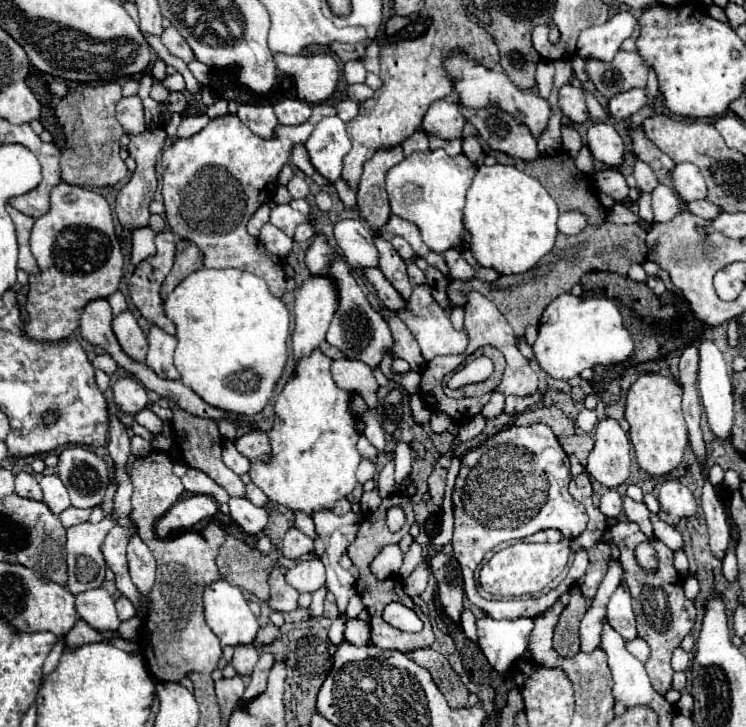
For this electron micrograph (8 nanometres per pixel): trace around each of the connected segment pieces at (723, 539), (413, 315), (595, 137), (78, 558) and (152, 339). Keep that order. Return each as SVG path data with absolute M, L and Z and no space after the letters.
M705 483L703 487L703 497L701 497L701 507L707 519L709 527L709 547L711 553L717 559L723 559L729 547L729 525L727 525L727 515L723 511L723 505L717 499L715 487Z
M427 285L415 287L411 297L407 299L405 309L399 309L397 315L407 325L407 329L413 333L413 337L417 339L425 361L431 361L437 355L459 355L465 351L465 347L469 343L467 333L455 331L451 321L449 321L449 315L435 303L435 299L431 299L431 289Z
M595 123L587 131L587 145L593 157L607 167L621 167L625 159L625 141L611 123Z
M105 517L99 523L85 521L67 529L67 587L73 595L103 585L107 565L101 553L101 543L113 525L115 521Z
M151 325L147 339L149 339L149 351L147 351L145 365L151 367L159 377L179 379L179 373L173 365L173 353L177 347L177 337L165 333L157 325Z

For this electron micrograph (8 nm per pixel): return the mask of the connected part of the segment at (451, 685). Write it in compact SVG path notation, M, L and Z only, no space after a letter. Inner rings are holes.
M427 647L427 649L417 649L417 651L413 651L409 657L411 657L417 665L425 667L425 669L431 673L435 685L437 685L439 691L445 695L449 707L461 709L461 707L467 705L467 695L469 695L469 693L467 693L465 685L459 681L457 673L451 669L449 661L447 661L439 651Z

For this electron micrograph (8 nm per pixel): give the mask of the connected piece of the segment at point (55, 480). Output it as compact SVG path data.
M41 475L39 485L41 485L43 495L45 495L43 503L51 509L51 513L59 515L61 511L65 511L71 505L69 493L57 475Z

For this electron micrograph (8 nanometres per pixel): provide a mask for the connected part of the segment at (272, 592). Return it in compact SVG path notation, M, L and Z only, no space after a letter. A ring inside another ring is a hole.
M273 567L271 573L269 573L269 599L267 599L267 605L273 611L289 613L289 611L297 609L297 597L299 597L299 593L291 585L287 585L283 573L277 567Z

